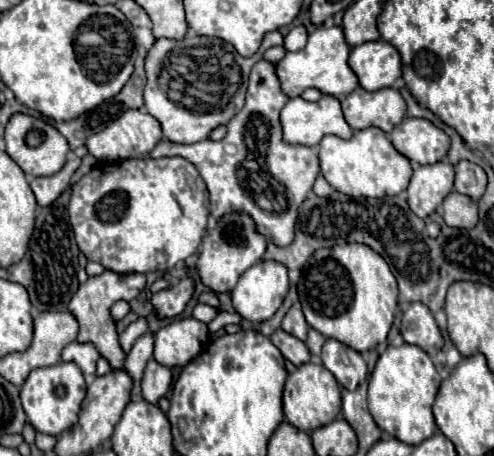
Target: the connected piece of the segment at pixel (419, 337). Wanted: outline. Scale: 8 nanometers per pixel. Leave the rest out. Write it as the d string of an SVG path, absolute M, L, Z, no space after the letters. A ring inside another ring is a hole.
M413 302L401 318L401 336L407 344L415 344L423 348L427 354L437 354L443 348L443 336L433 320L431 310L421 304Z

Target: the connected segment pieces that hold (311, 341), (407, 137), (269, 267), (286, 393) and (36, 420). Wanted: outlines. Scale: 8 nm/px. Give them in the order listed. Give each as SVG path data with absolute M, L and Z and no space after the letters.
M313 328L309 330L309 338L307 338L307 348L309 348L309 352L313 354L313 356L321 356L321 348L323 348L323 344L325 344L325 336L323 334L319 334L319 332L315 332Z
M405 118L389 138L399 154L417 164L435 164L449 152L449 136L423 118Z
M261 260L255 266L251 266L237 282L237 286L231 292L233 298L233 308L243 320L249 320L253 324L269 320L281 306L283 298L287 296L289 290L289 278L287 278L287 268L279 262L271 260Z
M301 364L293 374L289 374L283 390L283 412L285 418L299 430L313 432L315 428L321 428L325 424L331 424L337 414L341 412L341 394L339 384L323 364Z
M59 362L49 368L37 368L29 374L21 386L21 404L27 414L27 420L37 432L57 436L75 424L83 396L87 394L87 384L81 370L73 362Z

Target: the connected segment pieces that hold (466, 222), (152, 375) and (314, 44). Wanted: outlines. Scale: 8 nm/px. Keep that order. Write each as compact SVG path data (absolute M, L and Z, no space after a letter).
M453 190L443 200L443 220L447 226L471 230L477 224L477 202Z
M155 360L147 362L143 380L141 380L141 390L143 390L143 398L151 404L157 404L159 398L163 398L171 386L171 370L157 364Z
M319 26L313 34L309 34L307 46L303 50L287 52L285 58L277 64L277 78L281 82L283 94L295 98L301 96L301 92L307 88L317 88L321 94L335 96L335 98L351 94L359 82L353 70L349 68L347 58L349 58L349 46L343 38L343 30L337 26L331 28Z

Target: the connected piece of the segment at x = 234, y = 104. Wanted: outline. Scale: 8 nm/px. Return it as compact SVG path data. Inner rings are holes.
M277 30L267 32L259 52L249 58L239 56L231 44L219 38L189 34L183 40L165 40L165 38L155 40L145 60L147 112L161 124L163 132L179 132L179 144L195 144L199 140L205 140L213 128L229 124L229 120L243 108L249 84L249 72L253 64L263 58L263 52L273 46L283 46L283 36ZM171 92L181 92L183 96L195 96L199 112L193 112L191 108L173 102L169 98Z

